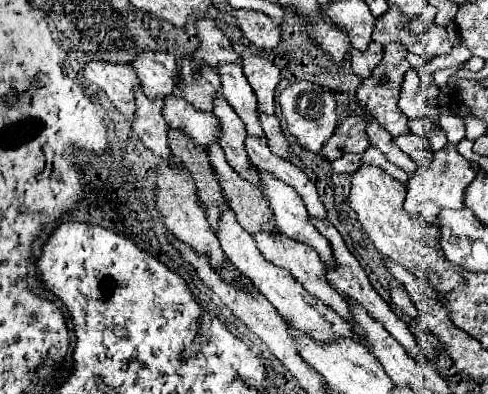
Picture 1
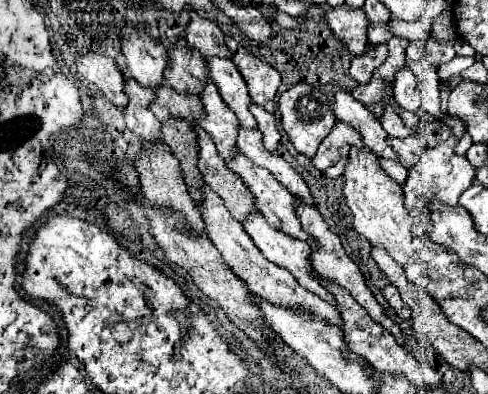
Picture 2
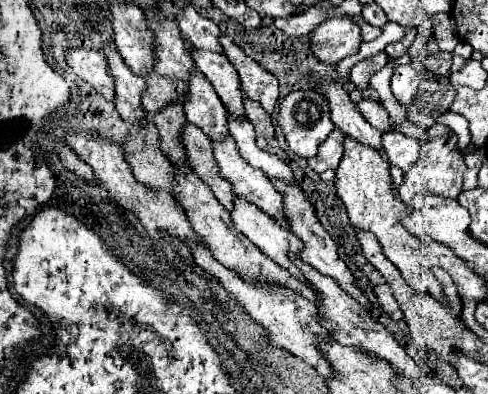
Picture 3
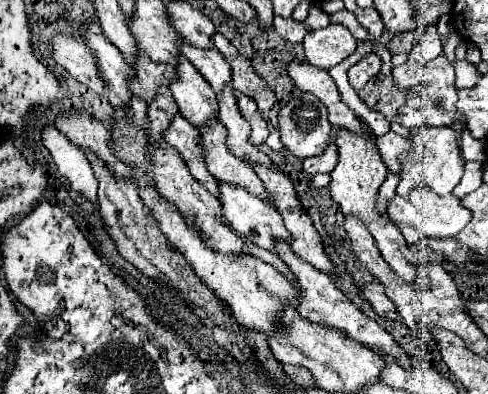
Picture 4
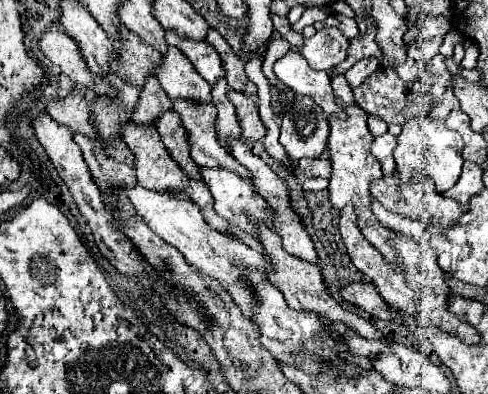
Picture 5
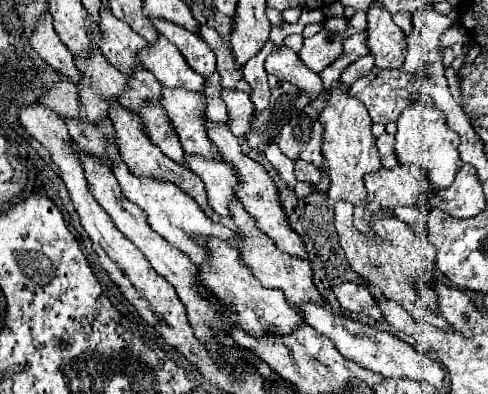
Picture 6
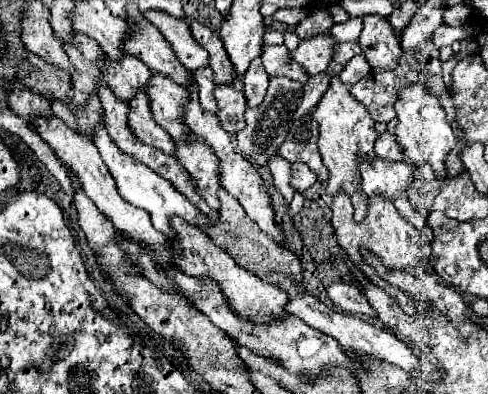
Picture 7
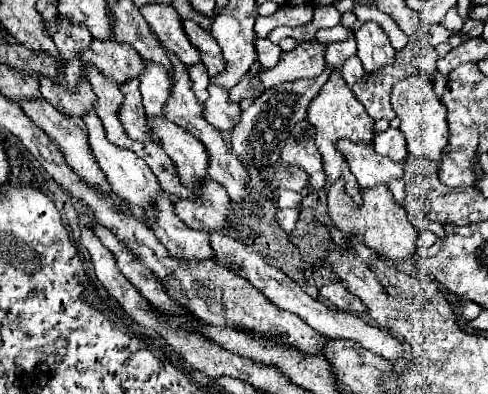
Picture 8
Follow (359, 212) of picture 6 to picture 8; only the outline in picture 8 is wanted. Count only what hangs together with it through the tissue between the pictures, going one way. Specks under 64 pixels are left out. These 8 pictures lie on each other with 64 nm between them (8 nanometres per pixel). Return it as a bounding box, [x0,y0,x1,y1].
[306,70,374,202]

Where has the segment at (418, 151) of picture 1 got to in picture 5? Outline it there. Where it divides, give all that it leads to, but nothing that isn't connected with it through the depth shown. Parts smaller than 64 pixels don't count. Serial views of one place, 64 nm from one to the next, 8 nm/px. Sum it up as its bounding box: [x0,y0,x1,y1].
[372,132,396,174]

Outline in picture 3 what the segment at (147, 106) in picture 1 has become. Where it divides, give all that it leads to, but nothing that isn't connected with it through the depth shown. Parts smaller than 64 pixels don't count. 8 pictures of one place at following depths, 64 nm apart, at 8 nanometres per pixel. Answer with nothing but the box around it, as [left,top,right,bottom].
[102,44,146,124]

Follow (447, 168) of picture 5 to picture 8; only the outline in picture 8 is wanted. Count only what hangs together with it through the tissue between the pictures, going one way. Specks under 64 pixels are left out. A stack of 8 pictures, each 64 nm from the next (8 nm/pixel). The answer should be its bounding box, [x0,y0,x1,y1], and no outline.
[392,74,448,162]

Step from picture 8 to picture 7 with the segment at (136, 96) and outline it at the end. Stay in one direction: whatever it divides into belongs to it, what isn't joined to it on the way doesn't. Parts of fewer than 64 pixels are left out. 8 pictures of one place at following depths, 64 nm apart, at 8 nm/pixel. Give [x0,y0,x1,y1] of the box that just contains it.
[128,92,174,154]

